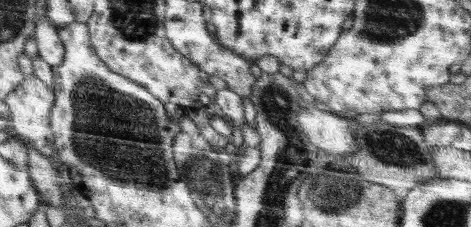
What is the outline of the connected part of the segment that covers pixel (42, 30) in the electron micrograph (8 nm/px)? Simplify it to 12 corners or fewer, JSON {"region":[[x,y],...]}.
{"region":[[47,16],[35,24],[38,55],[51,67],[60,65],[64,45]]}

